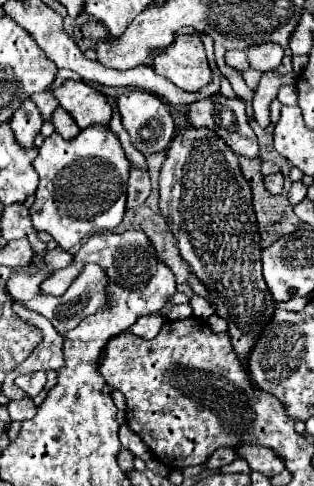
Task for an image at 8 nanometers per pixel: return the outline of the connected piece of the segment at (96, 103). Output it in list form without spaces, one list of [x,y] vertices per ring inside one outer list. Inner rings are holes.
[[[66,80],[62,86],[54,88],[52,94],[58,104],[74,118],[80,130],[94,124],[108,124],[112,116],[112,108],[106,98],[84,82]]]

